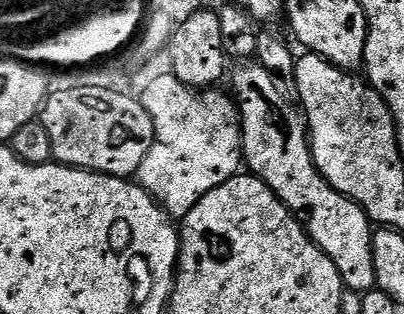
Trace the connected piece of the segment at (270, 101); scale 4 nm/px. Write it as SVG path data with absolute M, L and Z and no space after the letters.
M243 64L238 68L240 70L235 74L233 98L237 103L239 125L243 128L243 160L246 169L261 179L287 205L287 209L302 222L303 229L317 244L317 248L321 248L321 252L325 252L325 256L329 256L329 260L333 260L344 287L348 291L366 292L376 289L371 248L373 233L371 219L357 203L349 200L341 192L337 192L323 179L321 172L315 167L309 135L301 121L300 111L294 105L291 107L287 103L286 96L275 87L276 83L267 75L265 68L258 64Z

